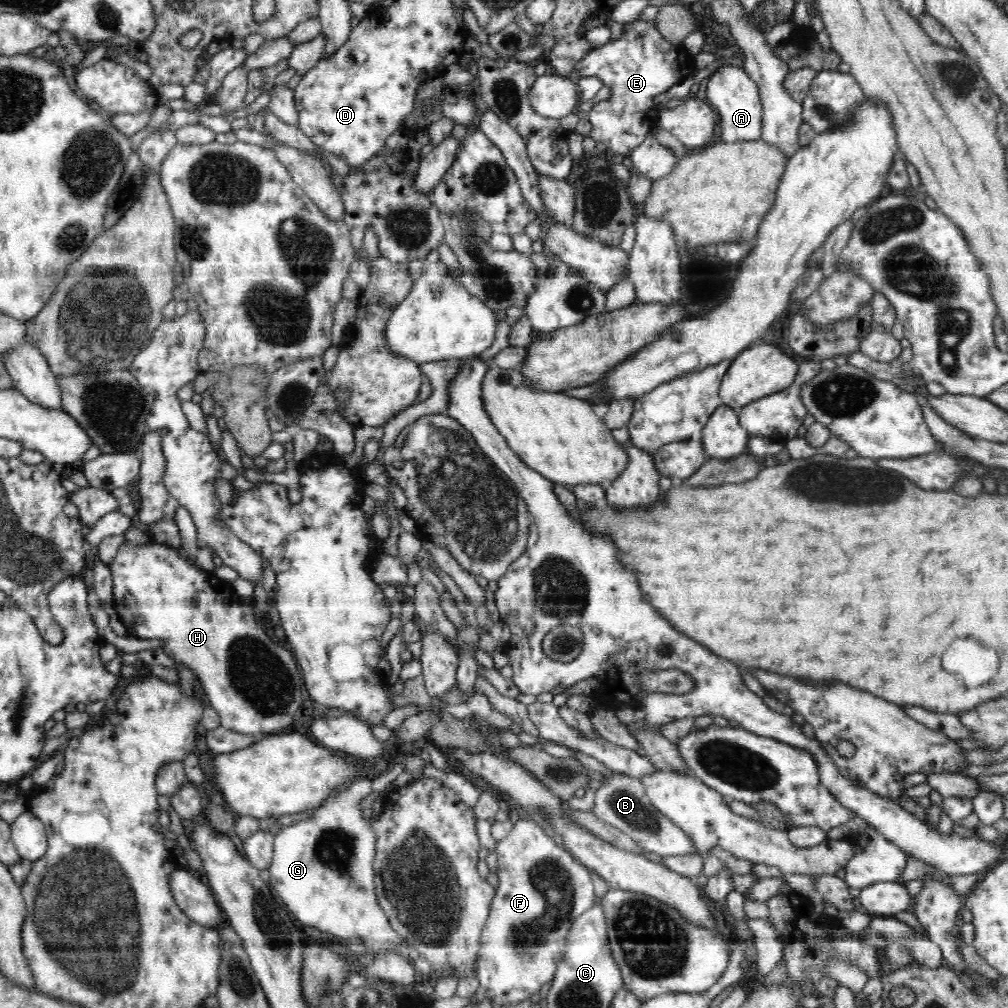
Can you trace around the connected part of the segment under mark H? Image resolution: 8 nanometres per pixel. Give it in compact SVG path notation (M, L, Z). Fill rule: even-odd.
M150 540L145 545L132 545L130 541L124 541L118 548L117 554L109 566L111 577L113 580L113 601L115 604L115 612L120 620L126 625L126 629L130 635L142 640L162 640L164 646L162 650L170 659L175 662L181 662L188 670L192 670L197 676L197 681L200 682L204 693L210 701L209 706L218 711L221 726L226 730L231 730L247 735L254 734L279 734L280 732L291 730L292 720L296 710L302 707L304 682L300 669L295 662L295 657L292 652L288 652L281 642L274 643L270 640L270 632L266 632L266 628L262 628L258 624L257 616L250 605L247 605L246 599L240 598L234 592L234 584L224 583L220 578L216 577L214 571L206 571L200 569L195 560L183 558L176 547L166 546Z

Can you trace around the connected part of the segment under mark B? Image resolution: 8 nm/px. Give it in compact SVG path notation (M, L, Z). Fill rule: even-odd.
M612 771L609 779L608 776L604 776L603 783L595 792L594 797L595 805L592 811L595 815L606 824L611 824L632 837L638 845L644 847L648 852L656 852L662 857L698 853L689 836L650 802L640 779Z

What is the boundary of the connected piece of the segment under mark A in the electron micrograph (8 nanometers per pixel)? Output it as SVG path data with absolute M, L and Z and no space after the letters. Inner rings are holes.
M725 63L709 76L706 86L706 100L719 114L717 142L754 142L761 139L763 127L763 106L758 85L750 75L739 67Z

